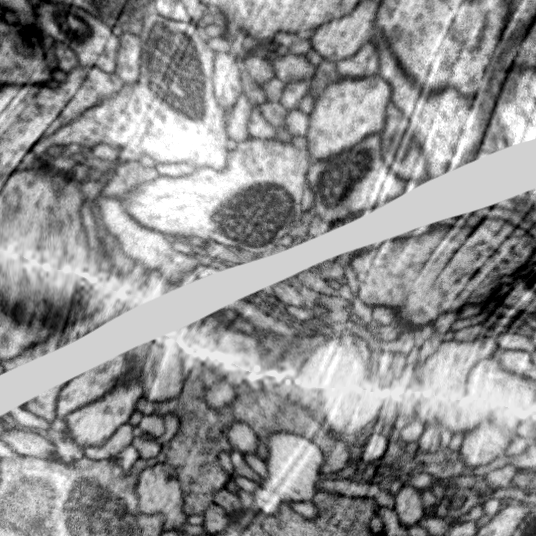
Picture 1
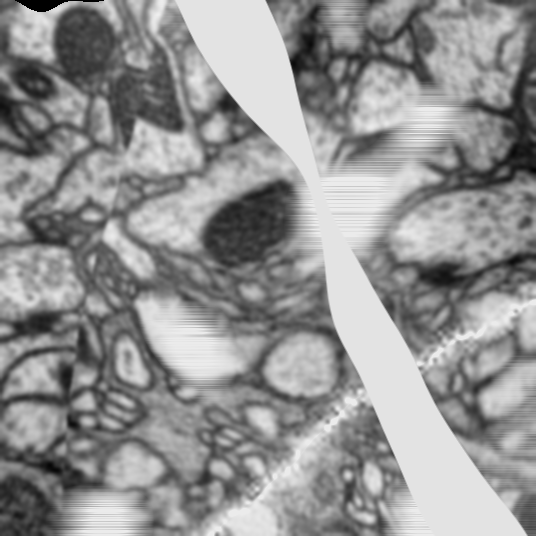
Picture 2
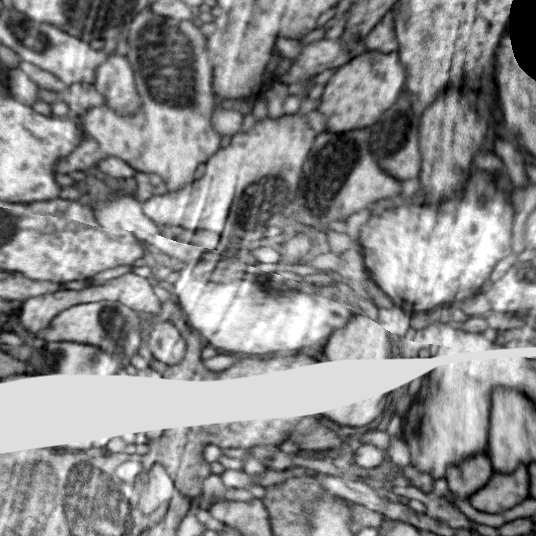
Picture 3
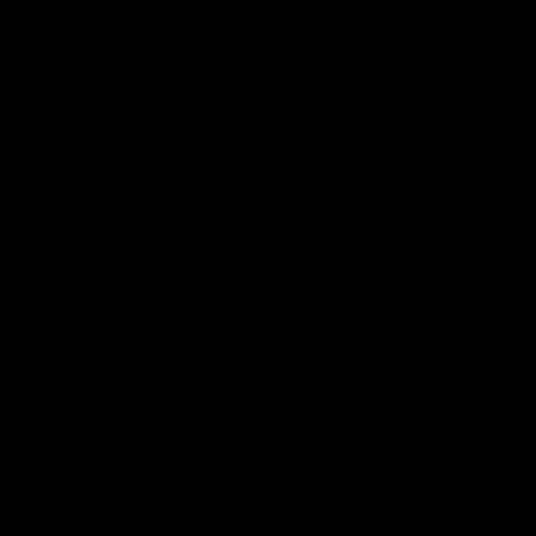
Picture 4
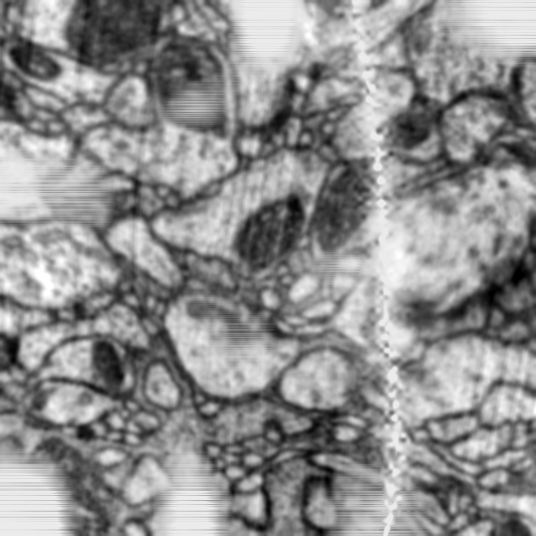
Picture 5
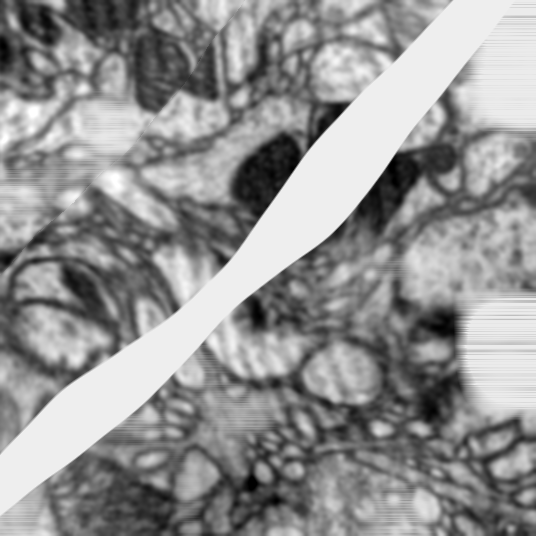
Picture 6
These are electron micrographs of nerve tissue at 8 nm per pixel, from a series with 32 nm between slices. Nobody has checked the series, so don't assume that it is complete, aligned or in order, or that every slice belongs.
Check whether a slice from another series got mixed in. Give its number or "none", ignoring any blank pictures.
none

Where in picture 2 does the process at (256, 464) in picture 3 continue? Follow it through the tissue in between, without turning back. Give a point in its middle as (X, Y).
(250, 447)

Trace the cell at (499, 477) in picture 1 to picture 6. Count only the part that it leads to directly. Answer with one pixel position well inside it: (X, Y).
(526, 498)

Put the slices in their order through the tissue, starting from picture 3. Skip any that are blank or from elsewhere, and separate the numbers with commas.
3, 5, 6, 2, 1

